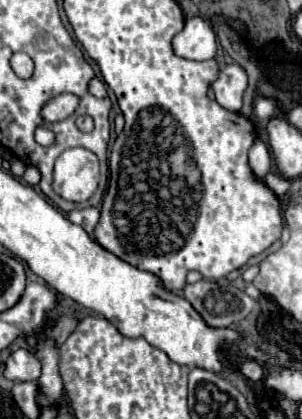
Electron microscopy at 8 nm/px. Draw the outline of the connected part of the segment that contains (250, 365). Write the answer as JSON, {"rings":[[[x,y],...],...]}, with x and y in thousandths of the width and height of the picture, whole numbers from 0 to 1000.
{"rings":[[[815,859],[795,874],[795,893],[828,912],[861,912],[874,902],[874,878],[848,859]]]}

